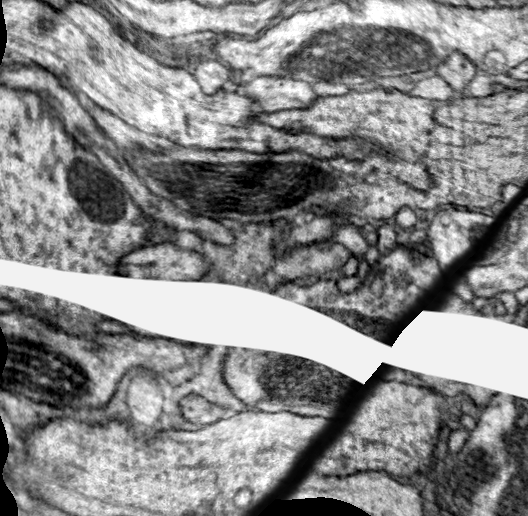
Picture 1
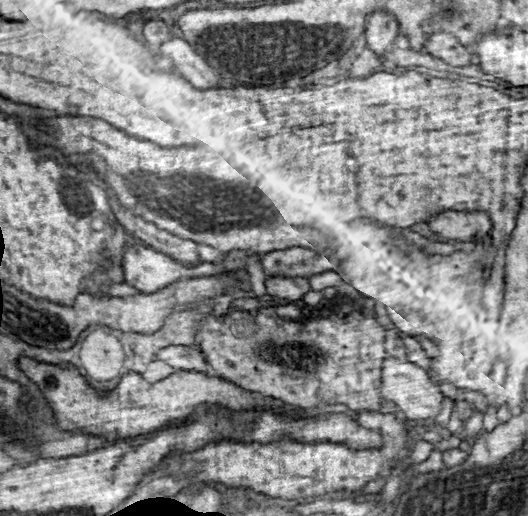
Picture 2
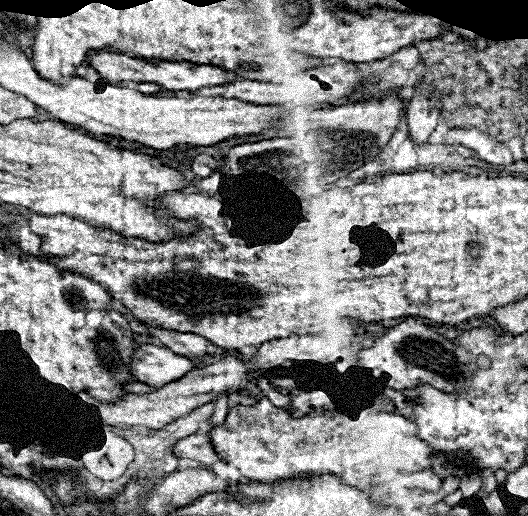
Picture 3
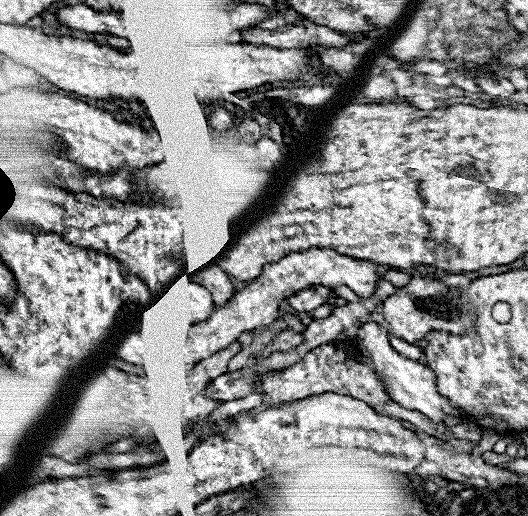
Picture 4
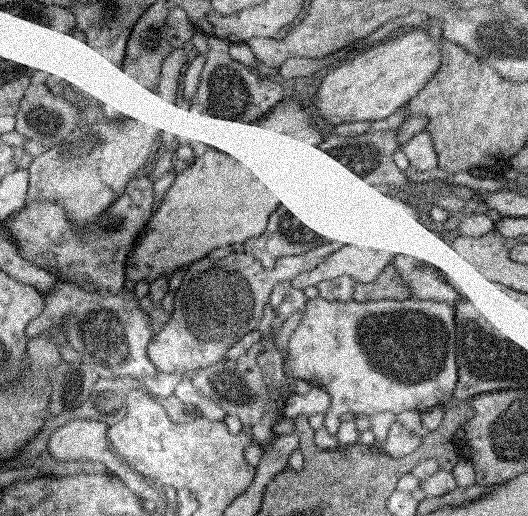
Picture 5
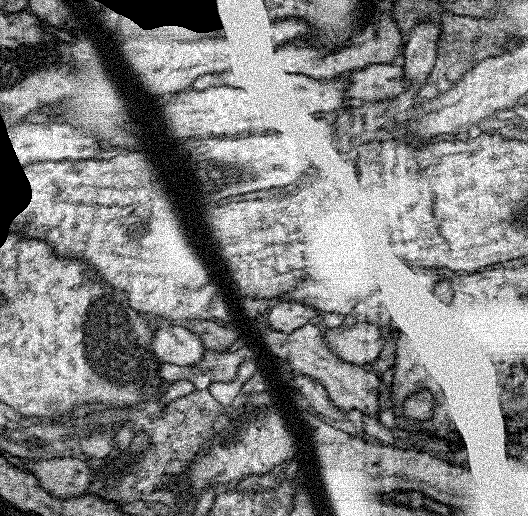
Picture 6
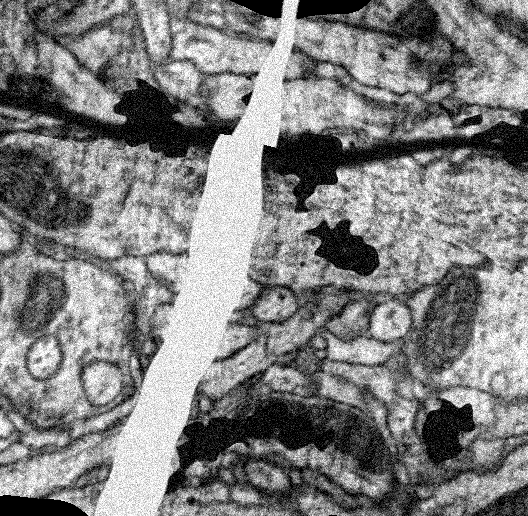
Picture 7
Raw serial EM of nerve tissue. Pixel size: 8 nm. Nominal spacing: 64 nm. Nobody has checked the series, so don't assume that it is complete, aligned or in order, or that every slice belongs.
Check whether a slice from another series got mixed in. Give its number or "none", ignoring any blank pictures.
5

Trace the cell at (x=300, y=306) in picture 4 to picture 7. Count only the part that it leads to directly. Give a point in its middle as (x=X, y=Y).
(x=275, y=306)

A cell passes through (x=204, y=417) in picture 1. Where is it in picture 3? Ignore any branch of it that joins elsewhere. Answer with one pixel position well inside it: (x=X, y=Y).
(x=200, y=447)

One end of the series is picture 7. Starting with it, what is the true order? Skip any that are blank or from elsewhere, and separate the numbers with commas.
7, 6, 4, 3, 2, 1

